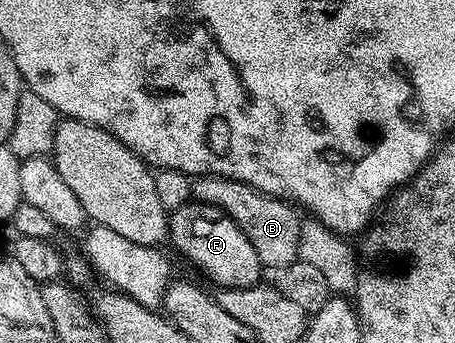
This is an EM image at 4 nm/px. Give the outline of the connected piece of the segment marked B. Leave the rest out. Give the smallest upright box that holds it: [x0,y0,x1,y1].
[191,175,301,271]

